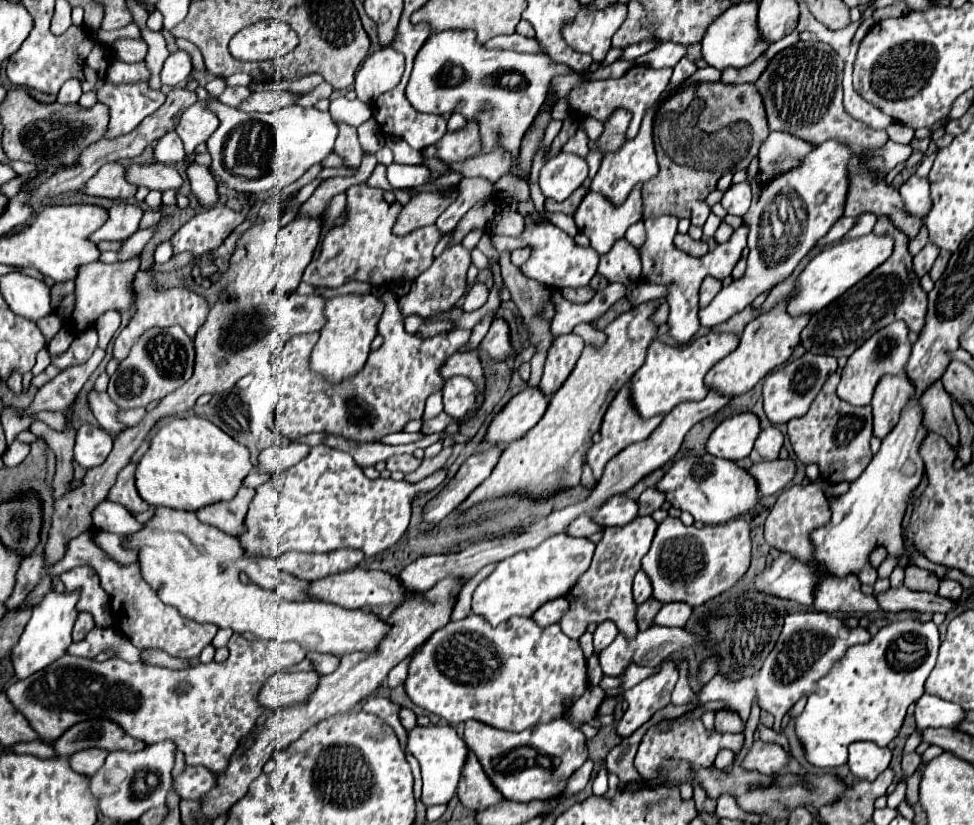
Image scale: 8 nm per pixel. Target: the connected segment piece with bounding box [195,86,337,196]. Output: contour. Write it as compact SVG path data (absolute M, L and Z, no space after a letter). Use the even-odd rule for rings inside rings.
M199 86L195 92L199 102L209 102L207 110L217 114L221 120L217 132L207 140L207 150L211 154L209 170L217 180L221 180L221 184L235 190L237 194L249 196L263 194L273 188L281 190L299 180L313 164L319 164L333 150L337 124L329 112L321 112L317 108L287 106L267 114L247 114L211 100L203 86ZM261 128L265 128L265 132L261 132ZM265 138L271 146L265 150L265 160L261 160L261 144L265 146Z

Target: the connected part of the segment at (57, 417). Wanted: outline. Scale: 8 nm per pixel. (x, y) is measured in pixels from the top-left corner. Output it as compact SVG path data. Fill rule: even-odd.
M39 412L33 415L33 421L43 420L51 430L63 432L67 428L67 416L63 412Z

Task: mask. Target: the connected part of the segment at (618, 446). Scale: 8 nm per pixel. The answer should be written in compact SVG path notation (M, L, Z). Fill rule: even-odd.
M625 384L625 386L617 392L615 400L609 404L609 408L607 408L607 412L605 412L605 416L603 416L601 430L599 430L599 432L601 432L601 440L599 440L597 444L593 444L591 450L587 452L587 462L589 462L589 466L593 468L595 480L601 478L605 464L607 464L615 454L619 454L619 452L621 452L623 448L627 448L629 444L635 444L635 442L641 442L641 440L649 438L649 434L659 426L661 420L663 420L661 414L657 414L655 418L649 418L649 420L639 418L639 414L635 414L635 406L631 406L631 386Z

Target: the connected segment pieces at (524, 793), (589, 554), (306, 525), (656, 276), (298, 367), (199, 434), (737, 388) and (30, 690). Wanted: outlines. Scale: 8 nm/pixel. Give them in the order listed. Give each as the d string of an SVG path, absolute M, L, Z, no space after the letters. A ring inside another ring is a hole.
M563 718L531 726L523 732L495 730L493 726L487 726L483 722L469 720L465 722L463 740L467 742L467 748L475 752L487 778L501 792L501 796L515 802L551 802L561 798L569 776L589 758L583 732Z
M555 534L541 542L537 548L523 550L511 558L505 558L497 568L475 588L471 612L483 616L491 626L499 626L511 616L531 616L545 602L567 594L577 578L589 568L595 552L595 544L587 538L569 538L567 534Z
M325 444L313 446L311 454L303 458L299 464L291 466L291 470L283 472L283 478L271 476L269 482L257 488L255 498L249 504L249 512L245 518L247 532L239 538L245 552L251 556L269 556L279 558L283 552L331 552L337 548L357 548L363 550L365 556L375 556L385 548L393 546L403 532L407 530L411 516L411 498L421 490L437 488L447 476L447 468L437 470L417 484L409 484L405 480L395 482L391 478L369 480L361 468L351 460L349 454L333 450Z
M673 216L647 218L645 220L645 230L647 230L647 242L645 242L643 252L641 252L641 262L643 262L641 280L655 282L655 284L665 284L669 288L669 294L665 298L667 304L669 304L669 308L671 308L669 322L667 322L671 326L669 334L679 344L685 344L699 330L697 312L699 312L699 286L701 286L701 282L707 276L725 280L731 274L731 270L735 268L737 260L741 258L743 248L747 246L747 234L749 234L749 230L747 230L745 224L741 224L741 228L737 228L733 232L733 236L725 244L717 244L717 248L713 252L707 252L701 258L693 258L689 254L683 254L681 250L677 250L673 246L673 238L677 234L677 218L673 218Z
M389 290L381 298L385 312L379 320L379 334L385 338L383 346L369 354L363 370L347 382L323 382L309 372L309 354L319 340L319 332L293 336L277 354L277 382L279 402L275 408L275 430L297 440L311 432L339 434L347 440L377 442L387 434L399 432L409 420L421 420L425 400L429 394L443 386L439 374L441 364L453 352L459 352L471 330L453 330L429 340L421 340L415 334L403 330L403 316L397 306L397 296Z
M199 416L173 418L149 440L149 450L137 462L135 488L149 506L197 512L209 504L235 498L251 470L249 450L209 420Z
M787 298L781 300L769 312L763 312L761 316L757 316L755 320L751 320L745 326L745 330L741 334L739 348L735 352L731 352L729 356L725 356L715 368L711 368L707 372L707 376L705 376L707 384L713 390L721 390L723 394L731 394L731 396L739 396L743 392L749 392L771 370L775 370L777 366L781 366L789 360L795 346L799 344L799 334L807 326L809 318L811 318L809 314L799 316L799 318L787 314Z
M239 634L229 638L229 658L221 664L197 664L187 670L171 670L165 666L147 666L147 664L129 664L121 658L111 658L105 662L95 662L89 658L63 656L51 666L39 670L31 678L15 682L7 688L7 698L19 710L31 726L39 732L43 740L55 740L65 730L75 726L75 722L85 722L87 718L107 718L123 728L125 734L149 744L171 740L185 754L187 766L205 766L211 772L223 772L229 764L231 754L255 726L255 718L265 710L255 700L263 682L277 670L291 668L305 658L305 650L297 642L265 642L265 640L245 640Z

